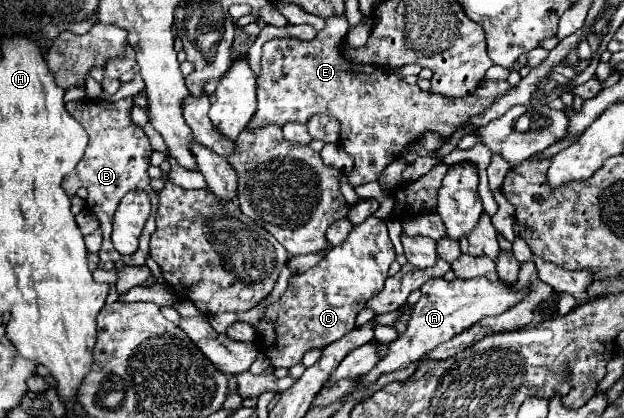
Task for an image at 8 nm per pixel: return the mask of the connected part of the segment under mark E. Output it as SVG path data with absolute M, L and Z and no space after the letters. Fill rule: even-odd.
M343 16L343 18L327 18L325 20L327 24L325 24L325 28L321 30L321 32L317 32L317 36L313 38L313 40L299 40L299 38L273 38L273 40L269 40L269 42L265 42L265 46L263 46L263 56L261 56L261 76L257 78L257 112L255 112L255 116L251 118L251 122L249 122L249 126L247 128L261 128L261 126L265 126L265 124L279 124L279 126L283 126L285 122L301 122L301 124L305 124L313 114L331 114L331 116L335 116L339 122L341 122L341 146L343 146L343 150L347 152L347 154L351 154L353 156L353 162L355 162L355 168L353 168L353 172L351 174L347 174L347 178L349 178L349 184L351 186L361 186L361 184L367 184L367 182L373 182L373 180L377 180L379 178L379 174L383 172L383 168L387 166L387 164L391 164L409 144L413 144L413 142L417 142L419 138L421 138L421 134L423 132L427 132L427 130L433 130L433 132L439 132L443 138L449 138L461 124L465 124L469 118L473 118L473 116L477 116L477 114L481 114L483 110L487 110L489 108L489 104L493 104L495 102L495 98L497 96L501 96L501 94L505 94L505 92L509 92L509 82L481 82L481 86L473 92L473 96L469 96L469 98L459 98L459 100L453 100L453 98L445 98L445 96L439 96L439 94L429 94L429 92L423 92L417 84L407 84L407 82L403 82L399 76L393 76L393 74L387 74L387 72L383 72L383 70L379 70L379 68L375 68L375 66L365 66L365 64L355 64L355 62L349 62L349 60L345 60L337 50L339 50L339 40L341 38L345 38L345 34L347 34L347 30L345 30L345 26L349 26L349 22L347 22L347 18Z

